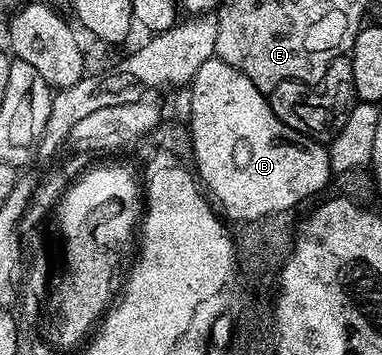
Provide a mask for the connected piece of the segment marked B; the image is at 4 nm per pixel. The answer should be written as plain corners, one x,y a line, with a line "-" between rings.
217,57
204,61
189,90
192,109
188,126
194,139
193,162
198,163
196,175
227,220
247,223
265,215
289,212
290,207
325,189
326,182
332,178
329,150
319,140
284,125
284,121
272,113
269,98
258,91
240,69
232,69
232,65

